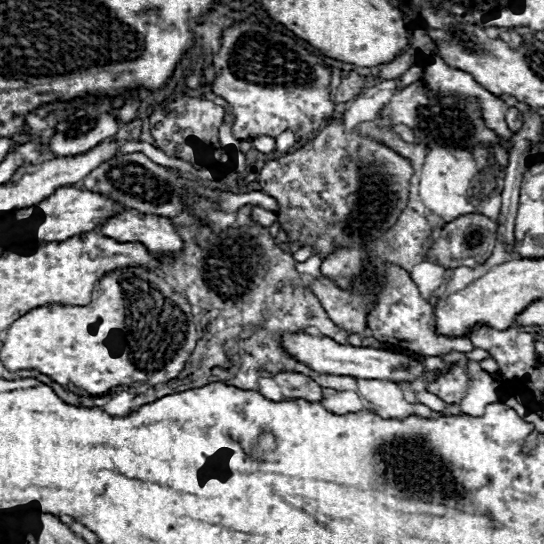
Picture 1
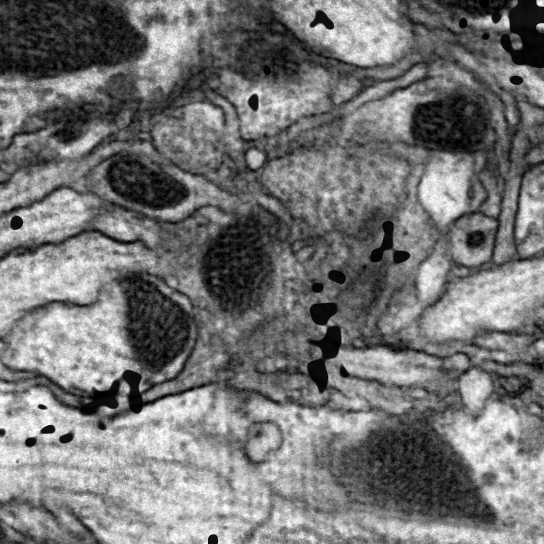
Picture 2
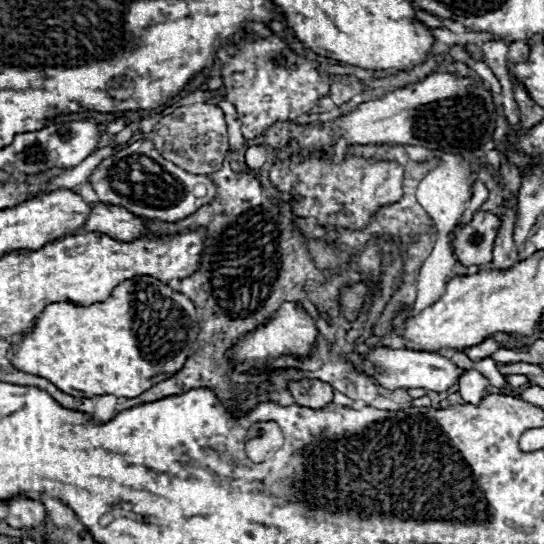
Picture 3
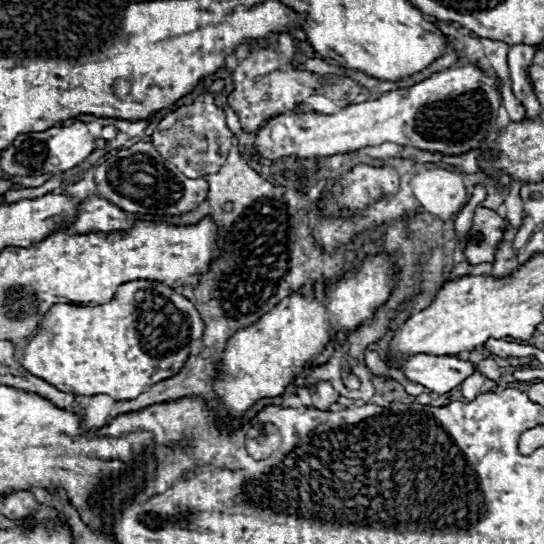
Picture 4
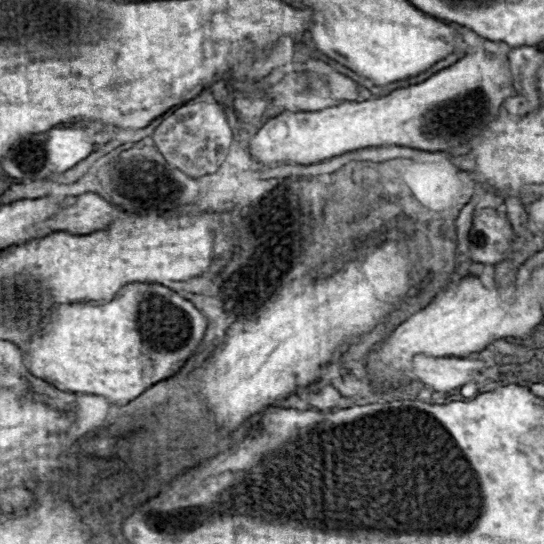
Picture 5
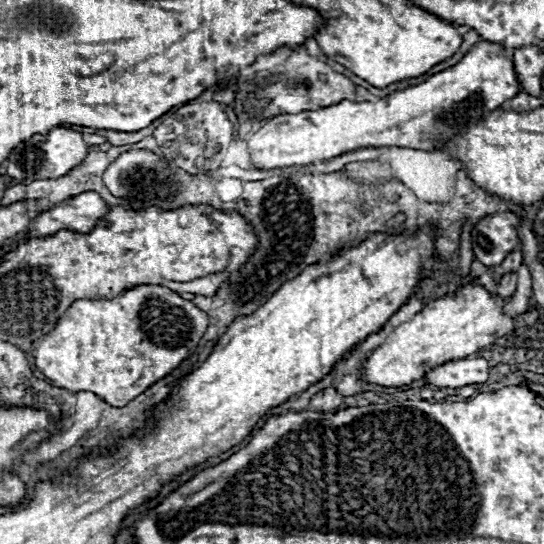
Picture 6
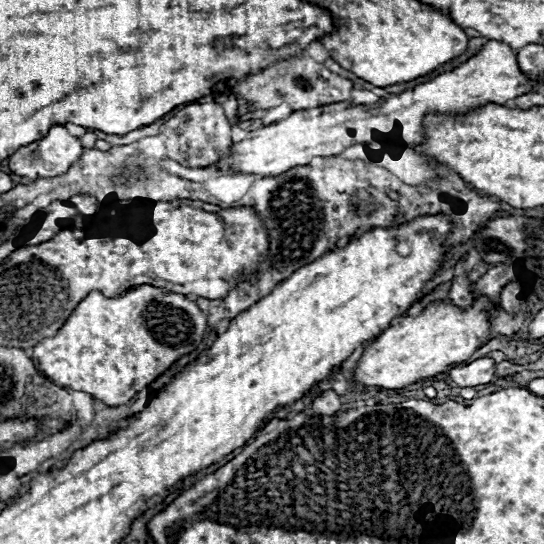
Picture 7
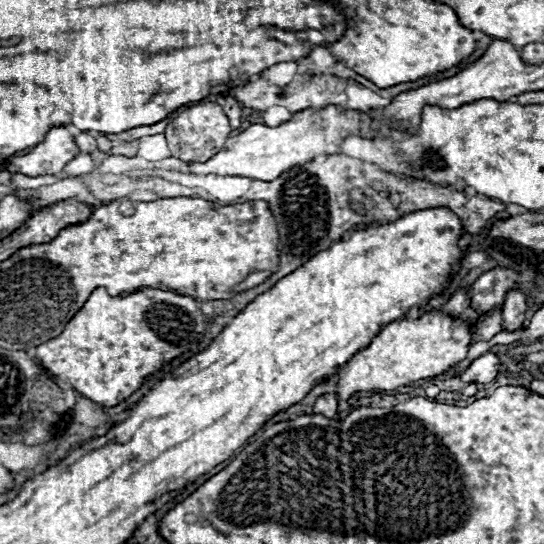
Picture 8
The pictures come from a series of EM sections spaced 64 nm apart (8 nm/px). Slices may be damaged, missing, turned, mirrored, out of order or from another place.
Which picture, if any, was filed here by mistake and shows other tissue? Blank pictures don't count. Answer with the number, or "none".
none

